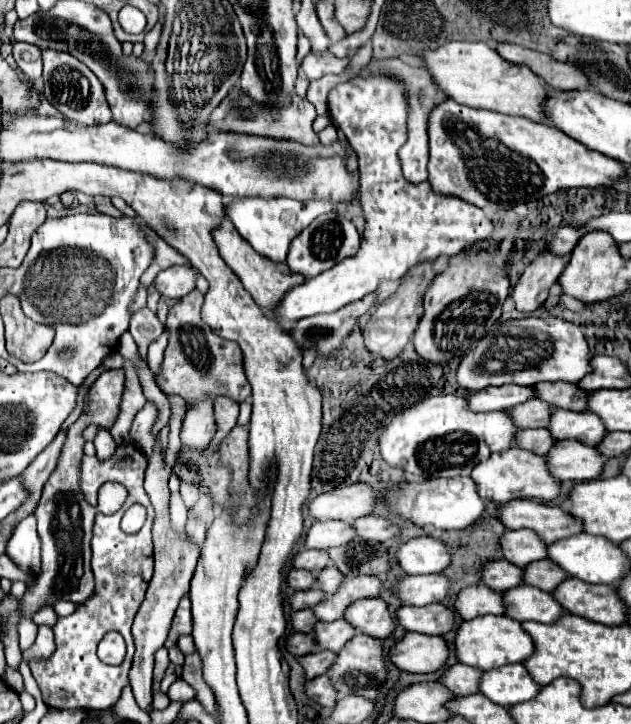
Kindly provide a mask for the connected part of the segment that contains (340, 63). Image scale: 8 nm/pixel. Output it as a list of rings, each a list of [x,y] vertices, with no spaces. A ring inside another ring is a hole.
[[[310,51],[302,62],[302,72],[310,78],[322,78],[326,74],[342,74],[350,66],[350,58],[336,58],[330,51],[316,54]]]

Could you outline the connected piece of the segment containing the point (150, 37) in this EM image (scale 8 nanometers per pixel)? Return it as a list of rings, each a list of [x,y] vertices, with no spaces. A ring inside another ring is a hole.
[[[161,15],[159,21],[153,27],[153,29],[146,33],[144,44],[145,48],[140,56],[142,61],[148,62],[151,58],[150,54],[154,54],[156,47],[158,46],[158,42],[160,40],[160,35],[163,27],[163,16]]]

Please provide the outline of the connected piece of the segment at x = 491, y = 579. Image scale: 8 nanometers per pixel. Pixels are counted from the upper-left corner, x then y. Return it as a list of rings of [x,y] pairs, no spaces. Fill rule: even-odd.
[[[496,560],[488,562],[484,566],[484,584],[492,590],[506,592],[514,586],[520,586],[524,582],[524,570],[508,560]]]

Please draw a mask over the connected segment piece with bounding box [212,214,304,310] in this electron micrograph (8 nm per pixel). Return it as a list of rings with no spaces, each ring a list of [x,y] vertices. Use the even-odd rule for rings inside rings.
[[[224,214],[222,224],[218,228],[214,228],[214,242],[218,244],[220,256],[224,258],[224,262],[236,272],[236,276],[240,278],[242,286],[246,288],[246,292],[250,292],[250,296],[254,298],[254,302],[262,308],[274,308],[274,304],[280,302],[282,294],[286,294],[292,286],[304,282],[304,276],[294,274],[286,264],[274,264],[272,260],[260,256],[256,250],[252,250],[252,246],[248,246],[248,242],[244,242],[244,238],[240,238],[238,230],[232,226],[232,220]]]

